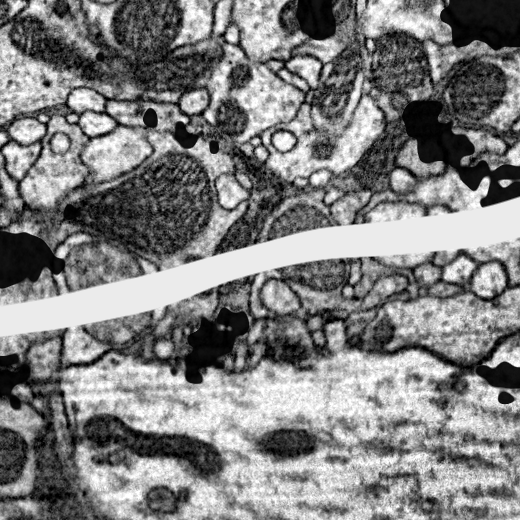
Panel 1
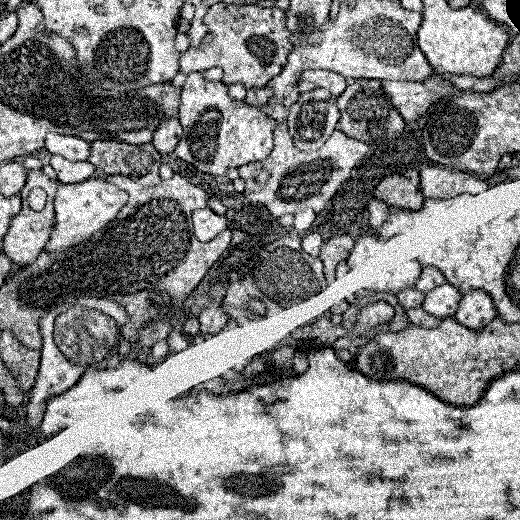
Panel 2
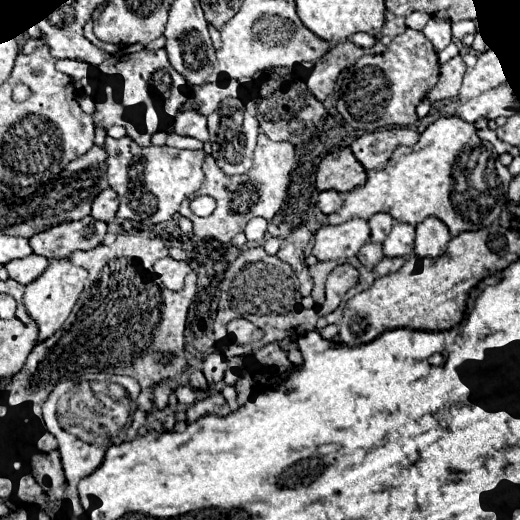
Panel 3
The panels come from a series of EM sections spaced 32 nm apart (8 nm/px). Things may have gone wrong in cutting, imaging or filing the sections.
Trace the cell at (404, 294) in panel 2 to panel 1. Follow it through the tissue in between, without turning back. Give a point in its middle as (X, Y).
(427, 275)

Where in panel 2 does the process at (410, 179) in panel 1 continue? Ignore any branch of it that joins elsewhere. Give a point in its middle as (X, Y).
(378, 212)

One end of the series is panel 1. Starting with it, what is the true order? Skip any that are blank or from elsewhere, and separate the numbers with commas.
1, 3, 2

